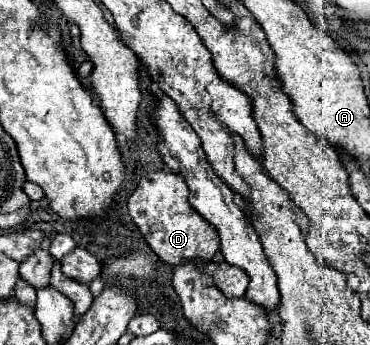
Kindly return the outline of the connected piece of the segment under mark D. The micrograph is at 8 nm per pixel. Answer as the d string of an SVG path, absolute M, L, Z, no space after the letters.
M155 171L141 177L137 189L129 197L127 209L137 229L145 237L147 245L159 255L161 261L177 267L185 261L195 261L201 257L203 261L211 261L219 251L219 233L211 227L187 201L189 189L181 175Z

